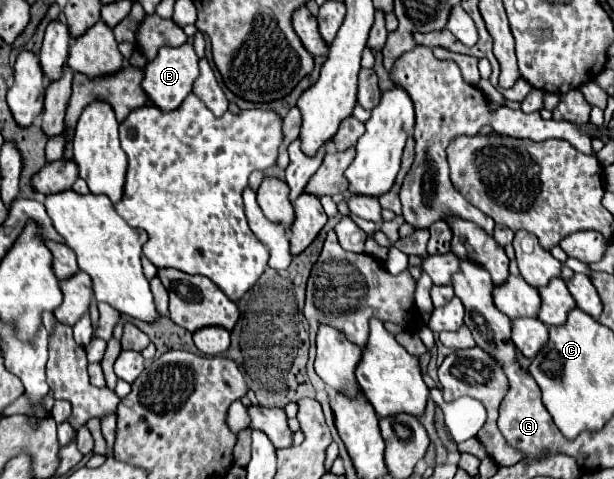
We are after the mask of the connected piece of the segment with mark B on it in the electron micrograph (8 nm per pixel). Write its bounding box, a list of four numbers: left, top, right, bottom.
[143,42,199,110]

